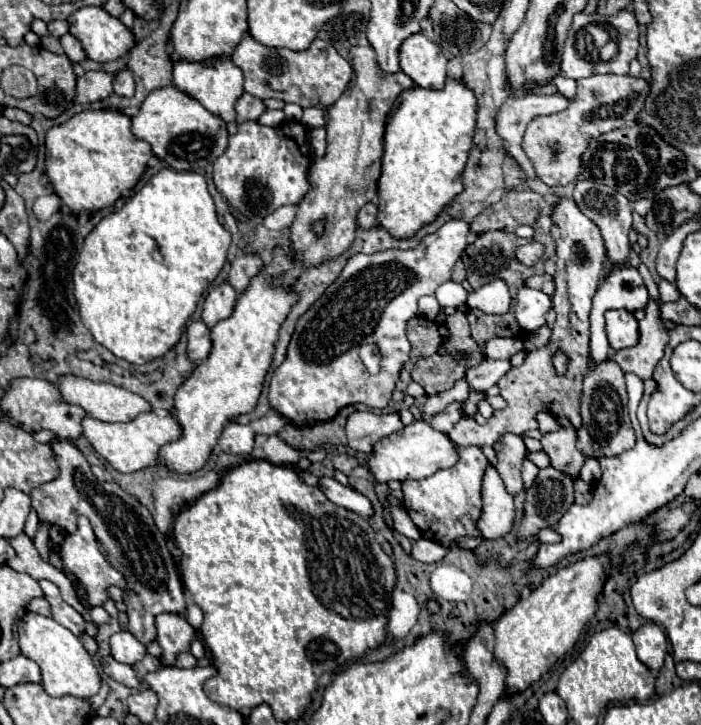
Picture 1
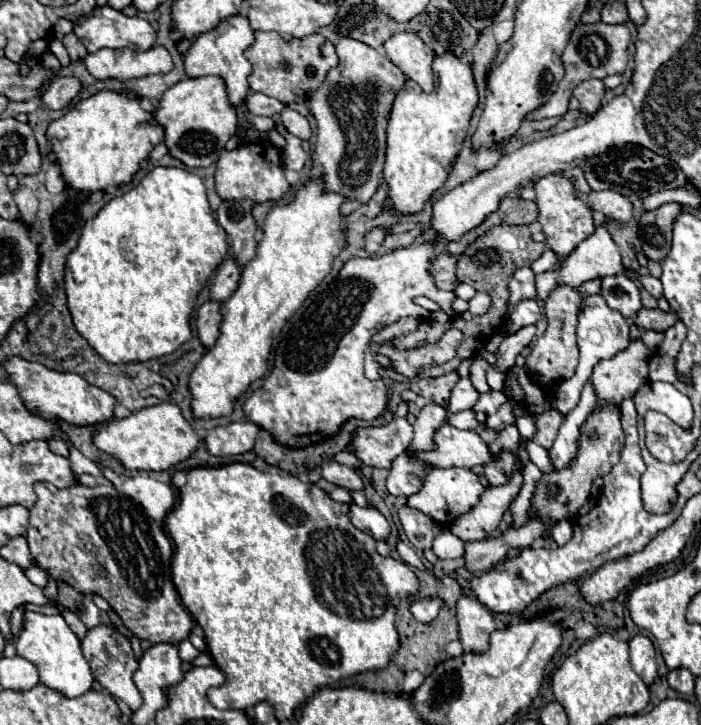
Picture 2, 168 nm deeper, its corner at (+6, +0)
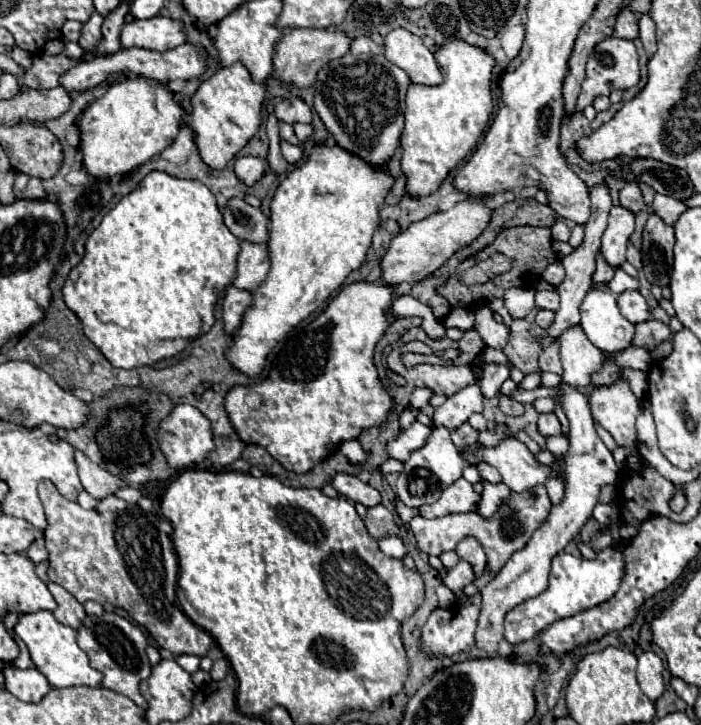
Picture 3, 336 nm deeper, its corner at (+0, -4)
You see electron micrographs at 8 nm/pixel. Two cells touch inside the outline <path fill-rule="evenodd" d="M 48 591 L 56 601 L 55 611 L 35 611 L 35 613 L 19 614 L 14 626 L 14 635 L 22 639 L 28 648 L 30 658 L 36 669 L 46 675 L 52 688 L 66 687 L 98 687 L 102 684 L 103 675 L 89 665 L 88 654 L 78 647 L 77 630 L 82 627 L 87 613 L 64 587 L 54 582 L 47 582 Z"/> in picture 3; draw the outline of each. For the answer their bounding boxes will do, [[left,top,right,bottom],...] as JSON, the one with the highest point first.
[[47,582,87,630],[13,611,103,688]]

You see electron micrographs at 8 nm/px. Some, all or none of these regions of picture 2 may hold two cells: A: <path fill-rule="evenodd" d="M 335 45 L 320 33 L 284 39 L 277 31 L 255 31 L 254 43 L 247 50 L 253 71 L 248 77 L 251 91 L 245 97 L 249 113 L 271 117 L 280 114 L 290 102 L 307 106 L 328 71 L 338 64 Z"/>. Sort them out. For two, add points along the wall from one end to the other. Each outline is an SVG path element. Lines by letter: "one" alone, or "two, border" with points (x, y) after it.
A: two, border (251, 91), (262, 92), (278, 98), (285, 104)

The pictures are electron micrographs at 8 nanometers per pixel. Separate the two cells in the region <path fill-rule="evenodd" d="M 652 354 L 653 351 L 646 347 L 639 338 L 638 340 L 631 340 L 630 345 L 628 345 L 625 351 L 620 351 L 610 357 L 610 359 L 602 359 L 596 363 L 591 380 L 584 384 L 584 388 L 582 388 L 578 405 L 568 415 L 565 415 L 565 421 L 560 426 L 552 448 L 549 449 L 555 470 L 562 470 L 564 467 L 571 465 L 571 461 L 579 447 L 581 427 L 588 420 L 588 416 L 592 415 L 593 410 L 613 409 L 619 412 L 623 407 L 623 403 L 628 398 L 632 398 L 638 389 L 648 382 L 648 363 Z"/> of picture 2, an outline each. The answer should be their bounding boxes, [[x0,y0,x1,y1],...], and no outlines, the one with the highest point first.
[[591,338,653,412],[549,380,597,470]]

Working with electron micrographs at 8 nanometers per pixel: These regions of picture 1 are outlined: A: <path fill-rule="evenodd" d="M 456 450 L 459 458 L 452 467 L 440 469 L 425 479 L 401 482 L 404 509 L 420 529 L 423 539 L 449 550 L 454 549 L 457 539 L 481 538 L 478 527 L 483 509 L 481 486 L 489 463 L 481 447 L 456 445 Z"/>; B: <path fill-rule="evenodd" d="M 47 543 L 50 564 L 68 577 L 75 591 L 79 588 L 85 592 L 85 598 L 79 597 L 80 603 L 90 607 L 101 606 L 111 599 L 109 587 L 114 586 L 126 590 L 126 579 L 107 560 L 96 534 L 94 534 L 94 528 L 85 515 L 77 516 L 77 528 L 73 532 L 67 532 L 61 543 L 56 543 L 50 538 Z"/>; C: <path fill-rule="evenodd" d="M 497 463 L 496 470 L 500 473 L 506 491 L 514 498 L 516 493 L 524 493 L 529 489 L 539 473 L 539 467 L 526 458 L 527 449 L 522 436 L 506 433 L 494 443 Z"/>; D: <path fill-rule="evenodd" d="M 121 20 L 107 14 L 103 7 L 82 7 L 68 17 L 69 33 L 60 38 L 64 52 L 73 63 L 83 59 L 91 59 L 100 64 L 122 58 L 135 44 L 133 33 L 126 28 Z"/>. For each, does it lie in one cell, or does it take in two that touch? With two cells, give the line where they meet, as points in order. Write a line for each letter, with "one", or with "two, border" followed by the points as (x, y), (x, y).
A: one
B: one
C: two, border (525, 459), (520, 467), (522, 484), (525, 488)
D: two, border (69, 31), (81, 45), (86, 57)

